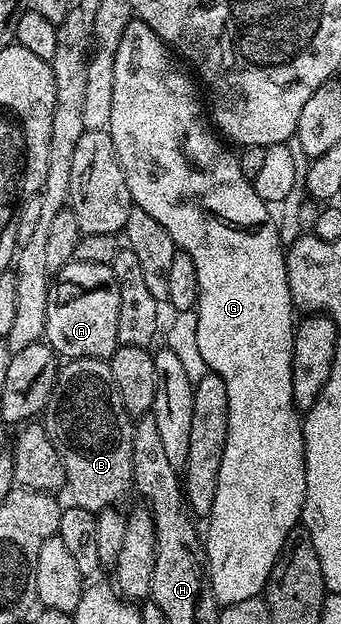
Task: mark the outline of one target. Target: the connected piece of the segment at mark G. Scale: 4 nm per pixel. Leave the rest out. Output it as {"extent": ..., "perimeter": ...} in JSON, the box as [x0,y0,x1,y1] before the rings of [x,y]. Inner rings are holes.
{"extent":[108,17,306,604],"perimeter":[[[135,17],[131,19],[128,29],[124,31],[120,45],[112,54],[114,57],[112,121],[108,130],[112,137],[112,145],[116,145],[116,157],[124,169],[124,177],[128,181],[128,193],[132,197],[135,208],[148,213],[148,217],[153,217],[155,221],[160,221],[160,225],[164,225],[164,229],[168,229],[168,237],[172,237],[175,248],[192,257],[192,265],[196,265],[196,281],[198,282],[196,341],[200,344],[200,354],[204,356],[207,368],[213,374],[220,376],[228,389],[228,437],[224,445],[224,461],[220,461],[216,501],[212,501],[212,509],[208,516],[210,528],[204,531],[204,559],[208,564],[210,587],[219,604],[248,601],[248,597],[259,597],[265,592],[268,577],[276,565],[276,557],[280,553],[288,533],[292,533],[292,529],[299,526],[302,506],[306,500],[306,446],[302,436],[302,419],[298,408],[294,406],[292,397],[292,345],[294,344],[294,328],[296,326],[296,308],[292,301],[292,293],[288,289],[286,251],[281,243],[279,224],[274,215],[270,216],[271,208],[253,189],[248,189],[248,181],[238,164],[238,155],[235,152],[230,152],[231,148],[216,134],[215,128],[208,118],[204,99],[202,107],[202,99],[198,96],[197,89],[194,88],[195,80],[193,78],[190,80],[184,72],[178,71],[179,60],[172,54],[171,48],[167,47],[166,42],[143,19]]]}

